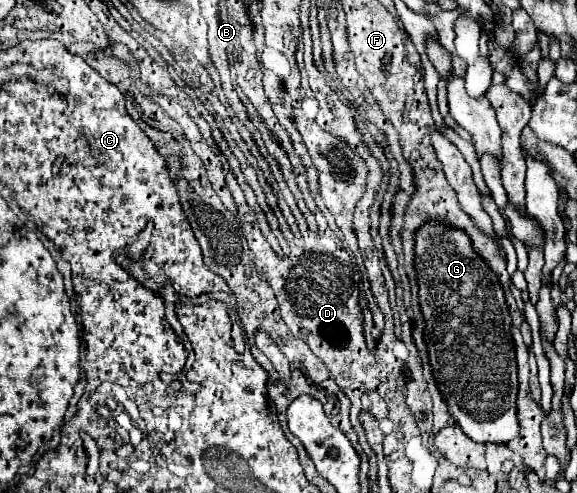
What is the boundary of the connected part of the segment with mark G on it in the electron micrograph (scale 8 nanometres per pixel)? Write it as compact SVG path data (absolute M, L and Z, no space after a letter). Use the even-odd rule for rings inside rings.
M428 220L416 230L414 260L414 270L418 274L418 300L426 322L424 342L428 348L436 386L448 404L448 412L462 428L462 432L474 442L508 444L518 436L520 430L516 418L518 366L512 338L512 318L498 276L474 250L470 236L464 230L440 220Z

